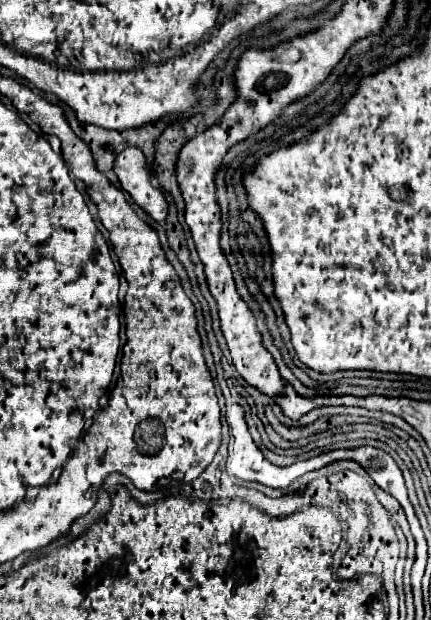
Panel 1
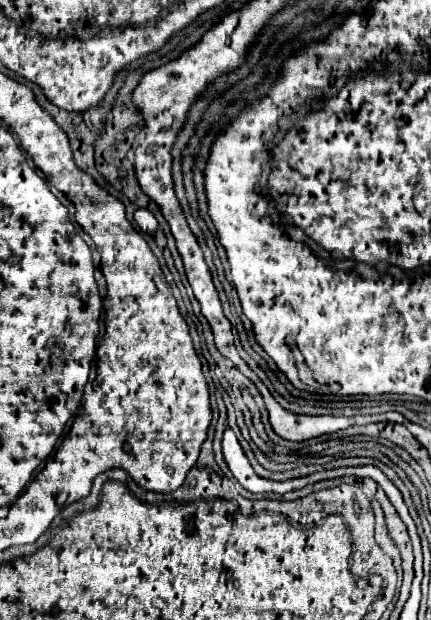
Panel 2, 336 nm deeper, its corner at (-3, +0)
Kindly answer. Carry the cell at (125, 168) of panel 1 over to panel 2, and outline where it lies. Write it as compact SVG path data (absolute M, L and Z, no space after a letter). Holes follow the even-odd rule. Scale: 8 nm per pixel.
M141 208L141 210L137 210L135 212L135 222L137 222L137 226L141 228L141 230L145 230L145 234L153 234L155 230L157 230L157 218L155 218L155 214L151 212L151 210L145 210L145 208Z

